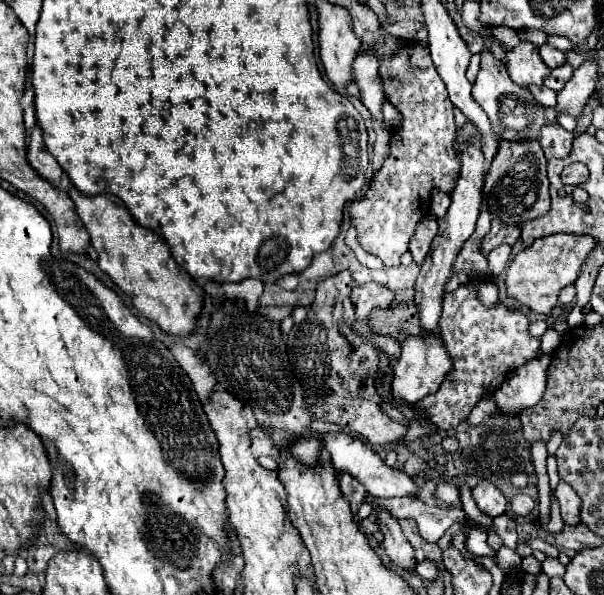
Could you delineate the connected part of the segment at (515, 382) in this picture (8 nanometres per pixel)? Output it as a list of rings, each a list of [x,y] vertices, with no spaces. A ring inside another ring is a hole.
[[[553,353],[537,355],[533,361],[527,361],[521,369],[515,369],[509,377],[505,377],[503,385],[495,391],[495,401],[503,415],[515,415],[521,409],[541,401],[551,361]]]

